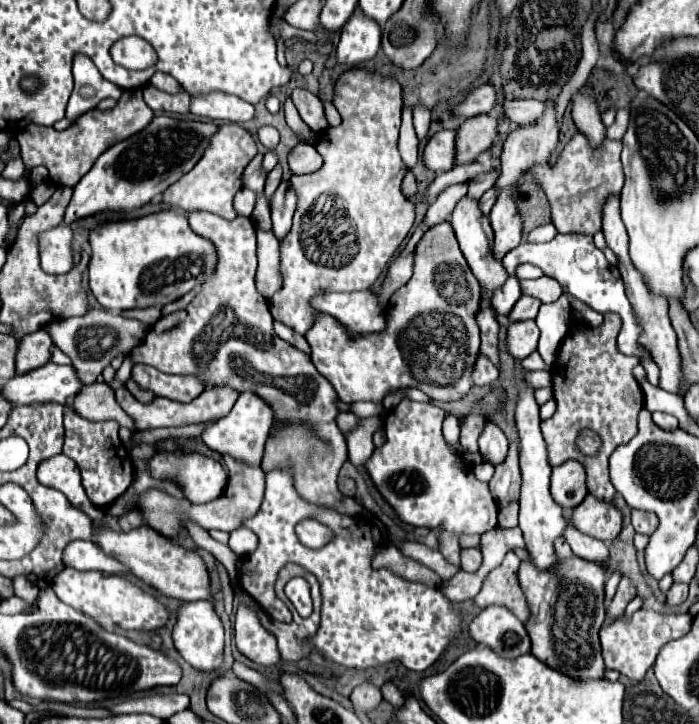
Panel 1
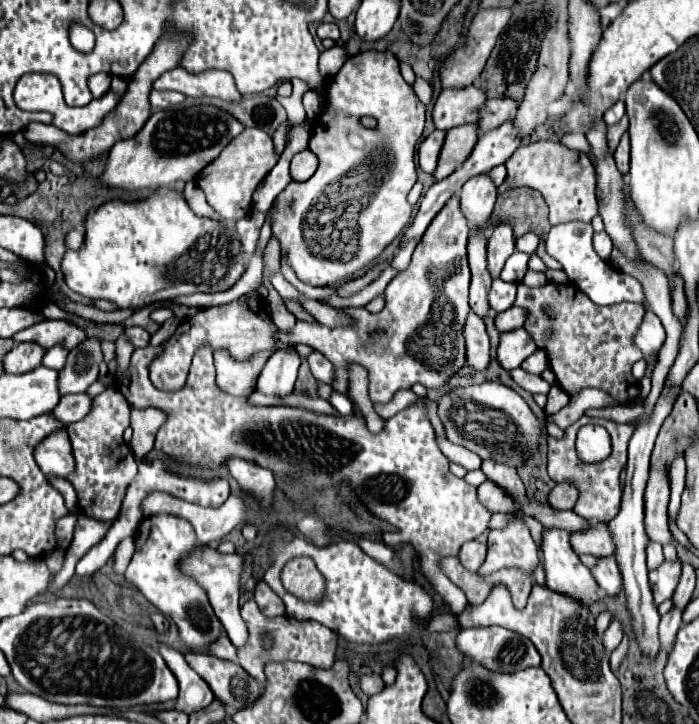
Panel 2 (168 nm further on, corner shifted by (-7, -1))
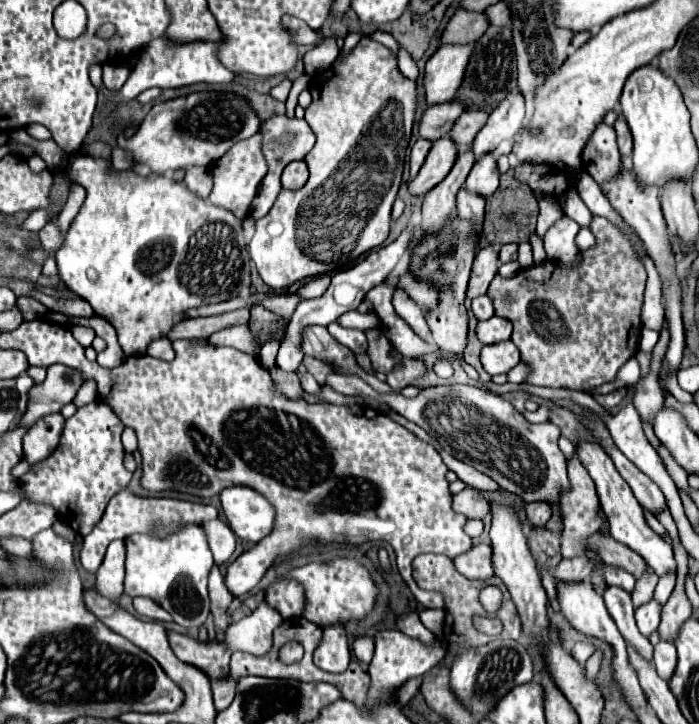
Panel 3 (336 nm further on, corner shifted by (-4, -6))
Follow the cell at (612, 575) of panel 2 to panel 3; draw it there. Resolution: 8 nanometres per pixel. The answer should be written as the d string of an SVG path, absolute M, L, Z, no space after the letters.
M610 586L604 594L604 602L606 602L606 608L610 612L610 616L614 618L620 634L624 636L624 640L638 648L638 652L642 652L642 656L646 656L646 660L652 662L652 644L648 642L648 638L644 638L640 632L638 632L638 626L636 626L636 620L634 620L634 608L632 608L632 600L630 600L630 594L624 592L622 588L614 588Z

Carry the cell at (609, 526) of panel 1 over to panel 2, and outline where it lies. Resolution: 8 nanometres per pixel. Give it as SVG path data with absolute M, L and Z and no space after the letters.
M589 523L585 531L575 531L571 533L571 547L581 555L589 553L595 557L609 557L615 553L615 543L613 535L607 527L607 523Z

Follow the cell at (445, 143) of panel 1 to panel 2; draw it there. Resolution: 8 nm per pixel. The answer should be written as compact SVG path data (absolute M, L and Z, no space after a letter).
M433 131L419 147L419 167L425 173L433 173L437 169L437 159L441 153L441 147L445 143L445 131Z

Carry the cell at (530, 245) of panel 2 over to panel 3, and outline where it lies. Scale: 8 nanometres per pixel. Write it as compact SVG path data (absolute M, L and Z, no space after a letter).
M506 244L506 246L500 246L500 250L498 250L498 260L502 262L502 264L506 264L506 262L514 262L516 258L518 258L518 244Z

